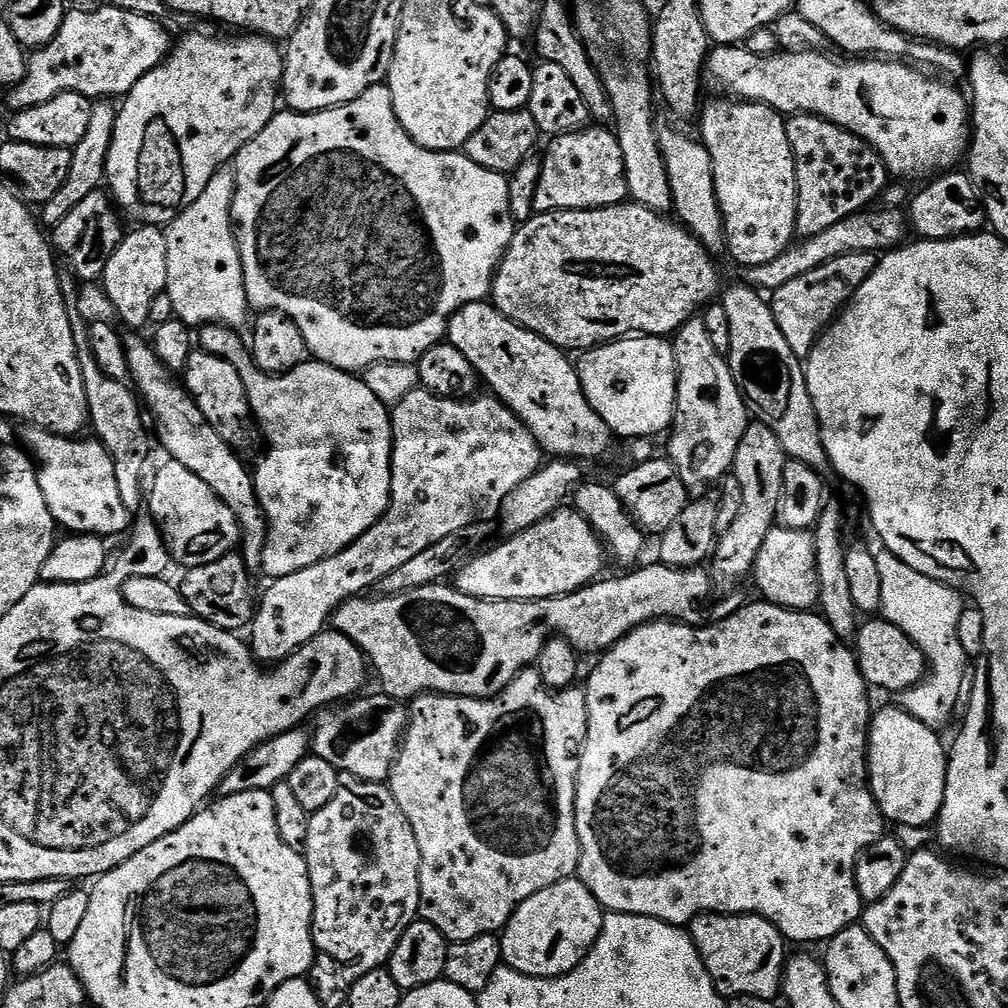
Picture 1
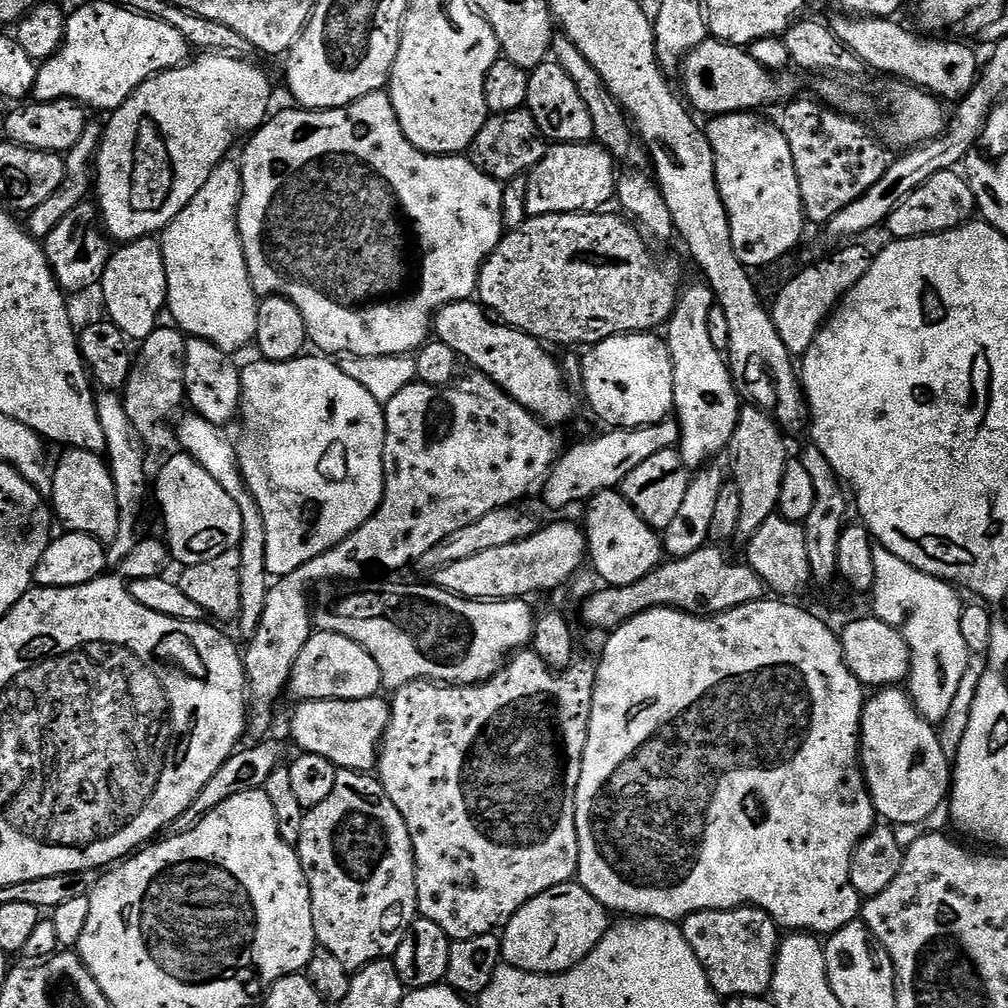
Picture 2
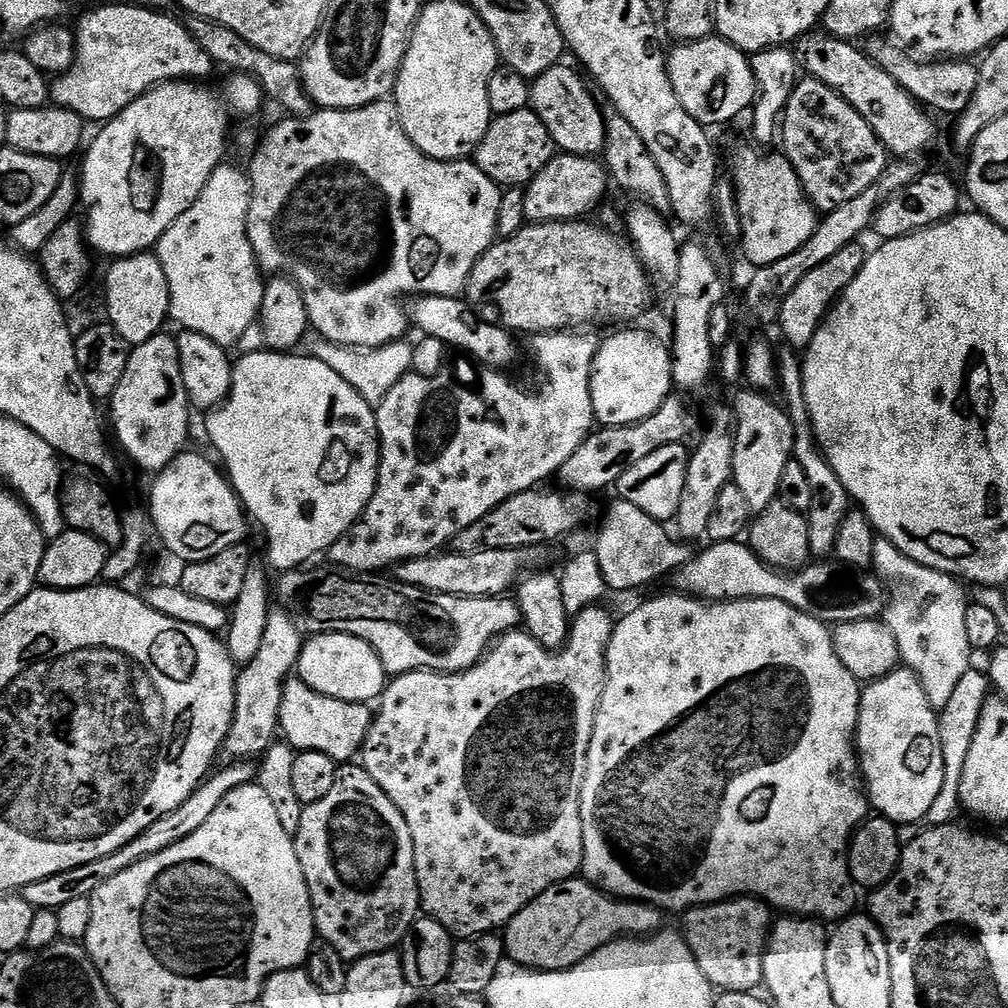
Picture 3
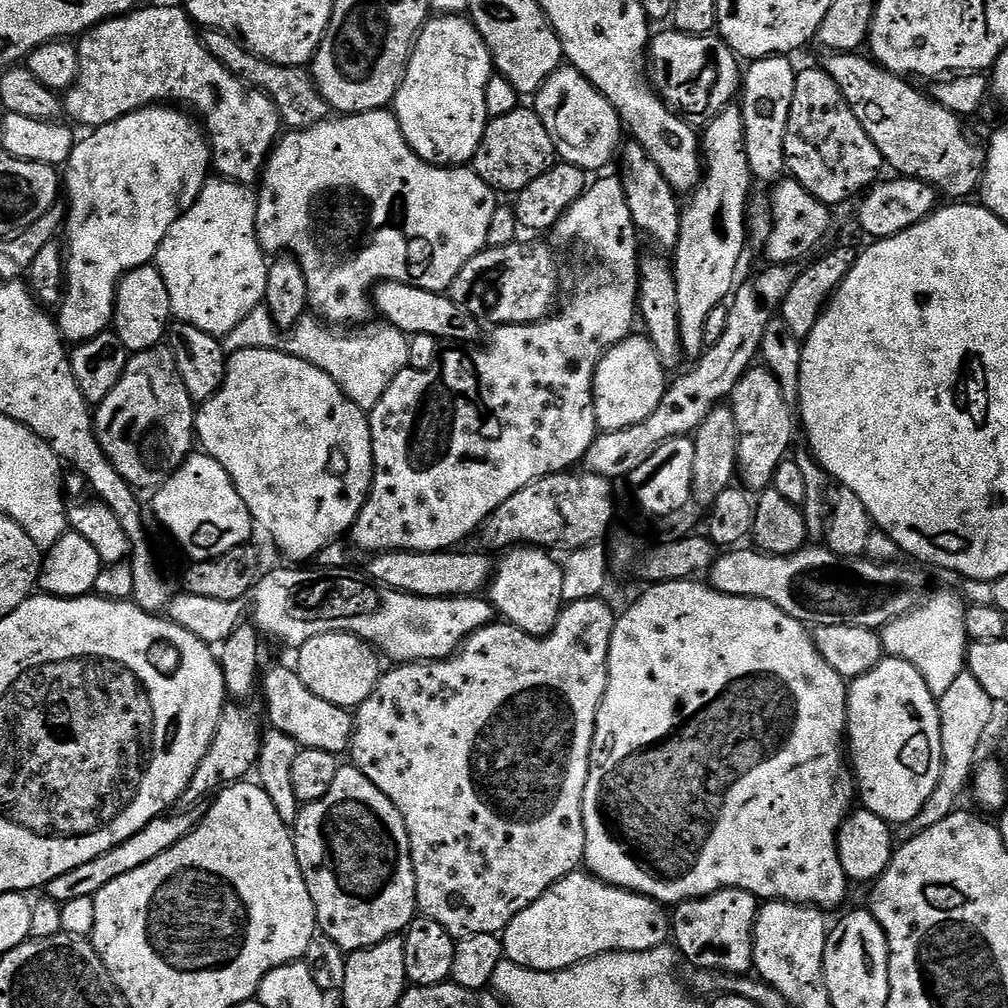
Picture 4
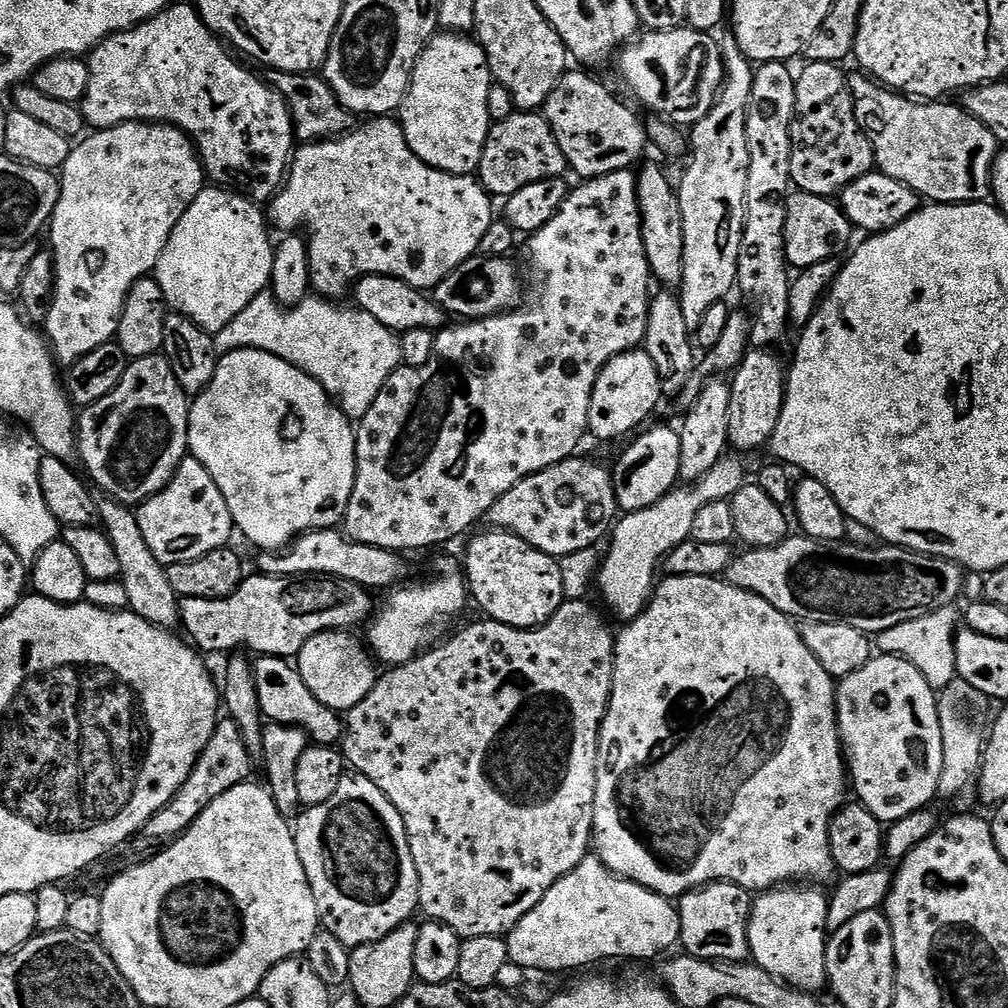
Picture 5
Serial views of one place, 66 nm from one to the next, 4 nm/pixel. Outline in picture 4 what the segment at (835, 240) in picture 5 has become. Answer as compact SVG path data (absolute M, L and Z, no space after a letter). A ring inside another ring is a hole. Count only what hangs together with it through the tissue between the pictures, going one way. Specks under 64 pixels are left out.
M781 179L772 190L772 229L768 232L764 252L771 263L796 264L803 256L811 257L811 252L823 242L832 224L832 216L828 213L831 211L829 205L814 198L814 194L807 192L797 180Z

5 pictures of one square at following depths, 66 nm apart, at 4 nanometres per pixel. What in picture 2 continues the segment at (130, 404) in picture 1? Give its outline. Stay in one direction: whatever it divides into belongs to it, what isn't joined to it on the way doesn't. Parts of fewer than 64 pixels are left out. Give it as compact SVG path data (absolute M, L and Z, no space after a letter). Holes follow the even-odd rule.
M101 391L96 396L96 409L98 422L102 422L102 434L106 434L106 463L114 478L114 494L118 498L118 534L106 548L107 567L115 570L142 539L140 527L144 524L144 503L150 500L148 464L144 461L146 445L134 430L130 418L126 418L126 406L116 392Z

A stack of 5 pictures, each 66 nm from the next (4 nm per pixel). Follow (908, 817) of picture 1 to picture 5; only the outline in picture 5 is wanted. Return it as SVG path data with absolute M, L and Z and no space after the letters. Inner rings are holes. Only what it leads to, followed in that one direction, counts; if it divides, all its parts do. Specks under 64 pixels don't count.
M883 654L873 655L871 660L866 662L854 674L843 677L836 685L836 720L840 724L840 742L846 757L846 768L850 773L850 784L858 795L859 803L878 817L882 822L901 820L910 814L927 809L931 800L937 799L938 774L942 774L942 730L938 722L938 710L936 709L937 693L922 678L922 674L908 660L903 660L900 656L885 656Z

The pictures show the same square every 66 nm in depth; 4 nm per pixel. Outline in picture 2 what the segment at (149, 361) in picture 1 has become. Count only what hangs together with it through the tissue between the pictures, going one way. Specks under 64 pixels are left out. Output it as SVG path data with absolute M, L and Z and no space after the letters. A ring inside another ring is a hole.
M195 414L183 416L179 417L178 423L175 425L179 447L184 447L181 449L187 455L192 456L194 462L198 462L198 466L202 466L202 470L206 470L206 474L210 474L210 478L214 478L214 482L218 482L218 486L222 486L222 490L226 490L226 494L230 494L230 498L234 498L234 502L242 514L242 538L238 545L240 557L242 558L242 606L240 607L238 627L240 627L240 632L244 635L244 638L250 638L258 630L258 622L262 622L262 610L266 610L266 594L270 587L270 577L266 570L266 524L262 522L262 512L258 510L256 499L250 494L250 490L244 481L244 476L240 473L240 461L236 458L236 449L233 441L228 441L220 433L223 431L217 425L206 422L206 418Z

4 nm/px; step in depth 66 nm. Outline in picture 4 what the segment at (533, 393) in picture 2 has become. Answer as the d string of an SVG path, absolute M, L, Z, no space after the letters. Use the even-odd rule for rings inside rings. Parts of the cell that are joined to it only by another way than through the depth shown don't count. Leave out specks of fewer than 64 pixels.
M381 280L372 289L371 297L375 311L379 315L381 312L384 315L381 317L387 323L407 332L409 337L430 334L435 340L447 342L447 340L472 340L476 336L477 320L443 292L431 292L402 282Z

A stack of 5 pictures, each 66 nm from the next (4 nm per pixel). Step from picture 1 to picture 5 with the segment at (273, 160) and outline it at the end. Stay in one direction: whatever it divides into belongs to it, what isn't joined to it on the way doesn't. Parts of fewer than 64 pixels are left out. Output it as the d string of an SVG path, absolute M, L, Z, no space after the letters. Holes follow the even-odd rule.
M372 118L364 123L368 124L362 125L361 128L360 125L353 127L351 132L346 132L343 136L337 136L331 140L301 143L295 149L290 167L286 173L286 179L280 191L272 197L267 205L267 219L275 227L277 224L278 227L285 228L283 230L285 233L292 234L297 230L303 230L306 233L308 253L310 254L312 288L321 297L344 298L340 296L346 295L347 292L349 295L350 289L361 276L393 276L399 280L404 280L411 288L435 289L436 284L442 282L442 278L446 278L446 274L450 274L458 266L462 266L462 262L466 262L471 256L479 253L482 234L486 234L486 230L490 230L494 219L494 213L492 213L493 197L480 185L480 181L475 175L459 176L458 174L450 174L432 168L426 162L419 160L414 154L414 150L410 150L410 146L404 137L404 131L401 130L395 119Z

